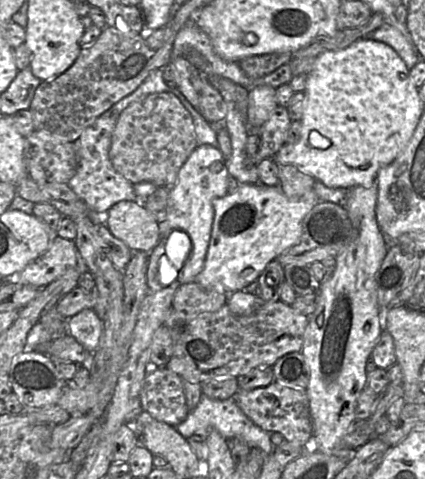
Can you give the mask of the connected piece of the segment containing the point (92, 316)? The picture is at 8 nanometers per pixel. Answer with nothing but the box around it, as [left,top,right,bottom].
[68,309,103,353]

